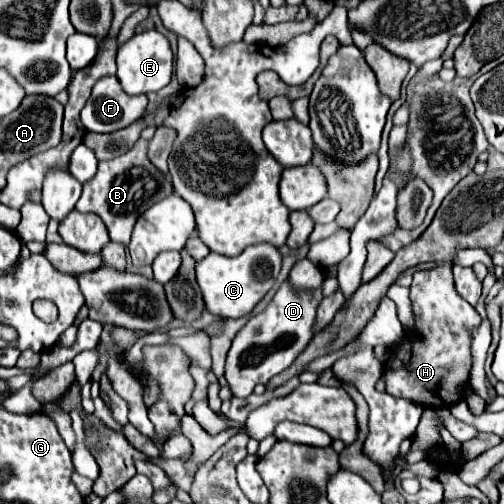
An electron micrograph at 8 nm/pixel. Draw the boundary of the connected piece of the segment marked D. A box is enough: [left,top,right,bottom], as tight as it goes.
[225,281,323,397]

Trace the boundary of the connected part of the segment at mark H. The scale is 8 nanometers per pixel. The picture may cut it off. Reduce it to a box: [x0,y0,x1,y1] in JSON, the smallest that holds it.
[383,263,481,407]

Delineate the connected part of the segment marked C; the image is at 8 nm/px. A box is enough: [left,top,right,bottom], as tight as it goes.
[195,243,281,317]

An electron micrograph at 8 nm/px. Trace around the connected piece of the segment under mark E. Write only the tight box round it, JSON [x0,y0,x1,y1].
[117,31,173,95]

